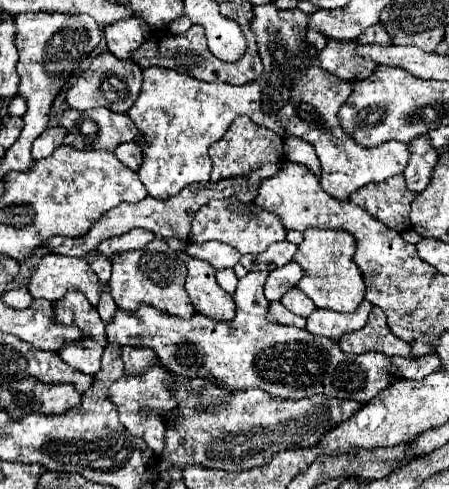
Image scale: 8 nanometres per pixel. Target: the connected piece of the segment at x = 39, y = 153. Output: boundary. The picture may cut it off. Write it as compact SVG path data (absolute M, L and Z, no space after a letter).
M61 126L43 130L43 134L33 142L33 158L35 158L35 160L41 160L41 158L51 156L53 150L63 144L65 134L67 134L67 132L65 132L65 128L61 128Z

